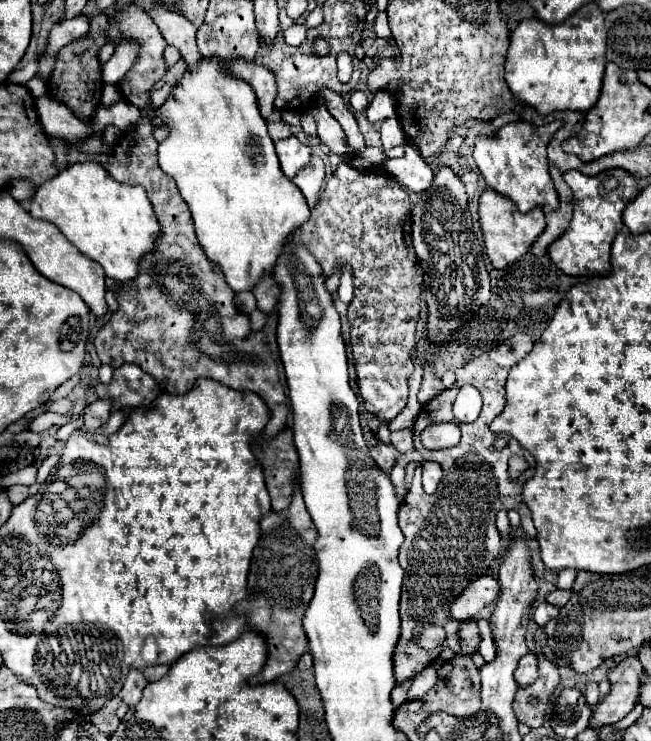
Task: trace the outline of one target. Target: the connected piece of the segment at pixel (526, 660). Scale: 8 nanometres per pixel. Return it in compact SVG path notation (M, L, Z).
M527 653L519 659L519 665L515 669L515 681L519 683L519 687L525 687L533 683L535 677L537 677L537 657L535 653Z

